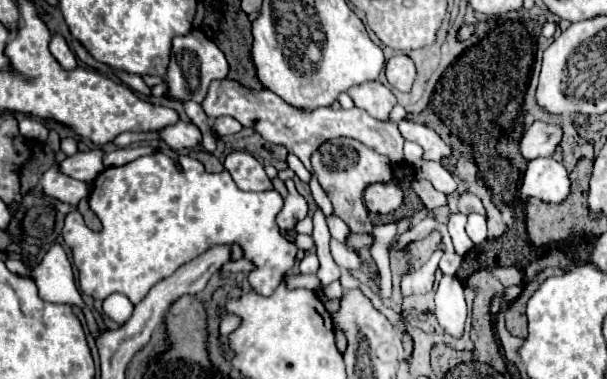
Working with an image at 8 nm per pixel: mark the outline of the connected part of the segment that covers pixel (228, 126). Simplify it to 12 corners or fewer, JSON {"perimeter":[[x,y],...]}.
{"perimeter":[[216,117],[212,121],[212,133],[226,137],[238,133],[242,125],[232,117]]}

